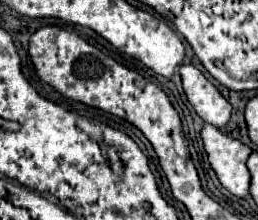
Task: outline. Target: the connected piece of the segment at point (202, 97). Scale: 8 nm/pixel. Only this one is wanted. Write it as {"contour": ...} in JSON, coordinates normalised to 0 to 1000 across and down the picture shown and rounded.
{"contour":[[[748,291],[694,309],[709,355],[709,409],[748,500],[810,564],[864,582],[895,536],[895,473],[857,436],[857,418],[764,318]]]}

